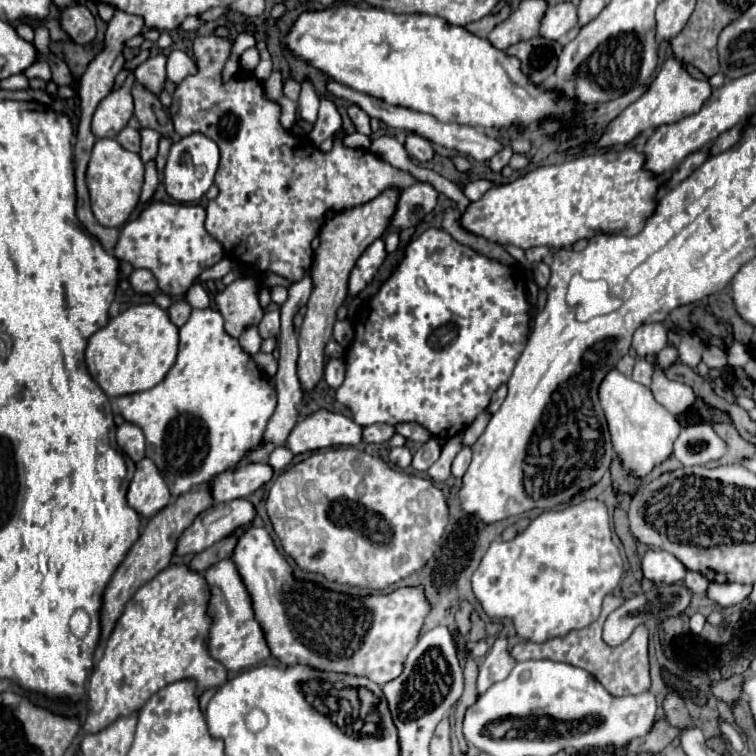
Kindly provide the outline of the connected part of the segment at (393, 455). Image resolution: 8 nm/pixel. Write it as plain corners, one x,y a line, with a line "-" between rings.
405,445
403,447
393,447
391,453
389,453
389,461
395,463
397,467
405,469
405,467
411,465
411,451

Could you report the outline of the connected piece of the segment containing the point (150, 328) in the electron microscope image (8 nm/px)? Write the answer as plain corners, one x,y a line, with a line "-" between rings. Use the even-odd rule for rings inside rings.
155,303
133,305
111,319
89,339
85,353
87,371
109,397
151,389
167,375
175,363
179,345
177,331
179,329
169,321
167,311

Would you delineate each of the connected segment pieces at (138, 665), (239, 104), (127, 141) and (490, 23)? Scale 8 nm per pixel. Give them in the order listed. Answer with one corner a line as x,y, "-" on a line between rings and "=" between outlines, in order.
185,565
167,567
133,595
105,645
101,661
95,665
93,675
89,679
87,719
83,723
83,729
87,733
103,731
105,727
109,727
109,723
117,721
119,717
137,713
155,691
163,689
163,685
193,679
197,683
197,697
199,697
207,689
213,689
215,685
223,685
227,681
227,669
219,661
211,659
205,649
205,639
211,625
211,619
207,615
207,599
209,591
205,579
199,573
189,571
189,567
=
197,37
193,41
193,55
197,63
197,73
187,75
173,93
171,103
171,119
175,125
175,133
185,137
193,131
201,131
203,135
209,135
221,149
221,163
219,171
215,175
215,185
219,187
219,195
209,201
207,205
207,231
223,245
225,253
233,257
239,265
245,265
251,269
251,275
245,279
237,279
231,285
225,287
223,293
215,297
215,303
225,319
225,331
229,335
239,337
243,329
251,325
259,325
261,321
261,305
259,305
259,277
263,271
273,271
277,275
287,277
291,283
297,283
305,277
313,263
313,249
311,241
319,235
325,221
325,211
333,209
336,213
359,207
377,195
381,195
385,189
397,189
403,191
415,183
415,177
407,171
401,171
387,161
379,159
367,149
351,149
343,145
343,139
337,135
333,149
329,153
315,151
315,147
307,145
304,138
293,135
291,130
285,131
279,123
281,105
265,99
263,85
257,77
251,73
239,73
223,83
223,67
233,51
233,43
225,37
=
125,127
125,129
117,135
117,141
119,141
119,145
121,145
121,147
125,147
127,151
135,151
135,153
139,153
139,143
141,143
139,129
=
505,5
497,15
487,15
483,19
475,21
475,23
469,23
465,29
471,31
471,33
475,33
475,35
479,35
479,37
487,37
493,31
495,25
499,25
501,21
505,21
509,17
509,13
511,13
511,7

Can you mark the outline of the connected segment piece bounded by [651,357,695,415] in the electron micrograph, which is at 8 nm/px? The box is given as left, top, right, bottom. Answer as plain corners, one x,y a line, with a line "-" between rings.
653,357
651,391
653,391
653,397
657,399
657,403
661,403
673,415
683,413
695,401
693,389
689,385
679,383
679,381
671,381
671,379
667,379
663,375
663,369
661,369
659,361
657,361
657,357

